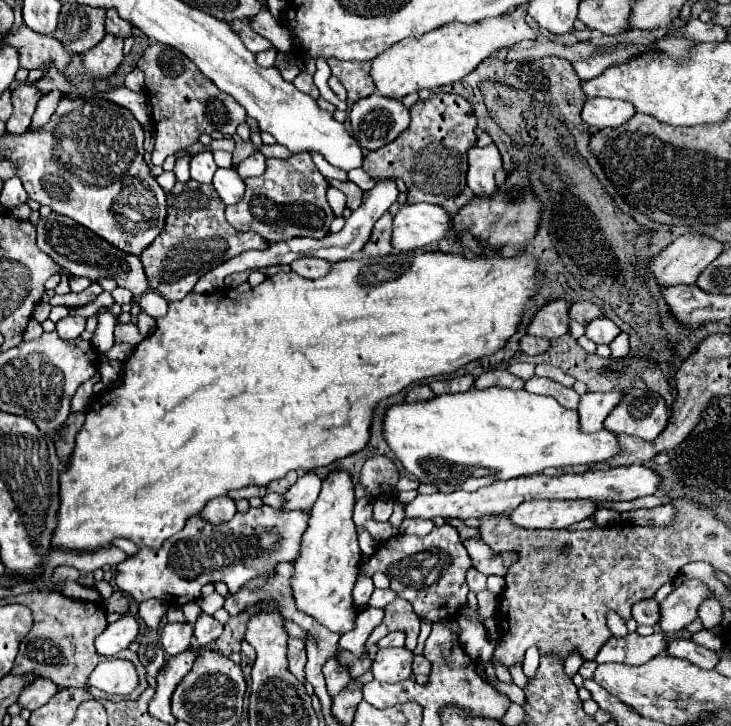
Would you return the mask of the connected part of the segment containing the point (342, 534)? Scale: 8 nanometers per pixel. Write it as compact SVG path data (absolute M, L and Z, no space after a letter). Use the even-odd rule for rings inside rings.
M335 471L331 473L321 487L319 499L315 501L313 509L311 509L311 517L309 517L309 525L307 531L301 537L301 547L299 547L299 557L297 561L293 561L293 575L291 575L291 591L293 591L293 599L295 599L295 607L299 611L303 611L305 615L313 617L319 625L327 627L333 633L347 633L355 627L355 619L359 615L359 607L353 603L353 585L357 581L359 575L359 561L361 561L361 549L357 543L357 531L355 531L355 523L353 523L353 505L355 505L355 497L353 497L353 483L349 473L345 471Z

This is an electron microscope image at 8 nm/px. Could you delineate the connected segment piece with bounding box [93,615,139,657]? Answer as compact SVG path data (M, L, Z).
M123 615L119 621L107 625L107 629L101 633L101 637L95 639L95 651L101 653L103 657L113 657L121 649L127 649L129 643L137 637L139 625L135 617Z

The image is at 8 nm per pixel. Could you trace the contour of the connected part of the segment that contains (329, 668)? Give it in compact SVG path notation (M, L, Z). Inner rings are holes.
M337 649L323 665L323 675L325 675L325 681L327 681L327 689L329 693L335 697L339 693L341 687L347 687L349 681L351 681L351 675L349 675L349 669L345 669L345 665L341 665L337 661L337 653L341 649Z

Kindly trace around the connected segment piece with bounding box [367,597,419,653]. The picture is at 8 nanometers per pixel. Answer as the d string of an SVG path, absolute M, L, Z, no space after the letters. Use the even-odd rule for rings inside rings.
M395 597L387 607L385 607L385 617L383 623L371 633L369 637L369 645L367 645L367 653L371 651L371 647L388 633L392 631L403 631L406 635L405 647L413 651L417 647L417 637L419 637L419 617L413 611L413 607L409 605L409 601Z

